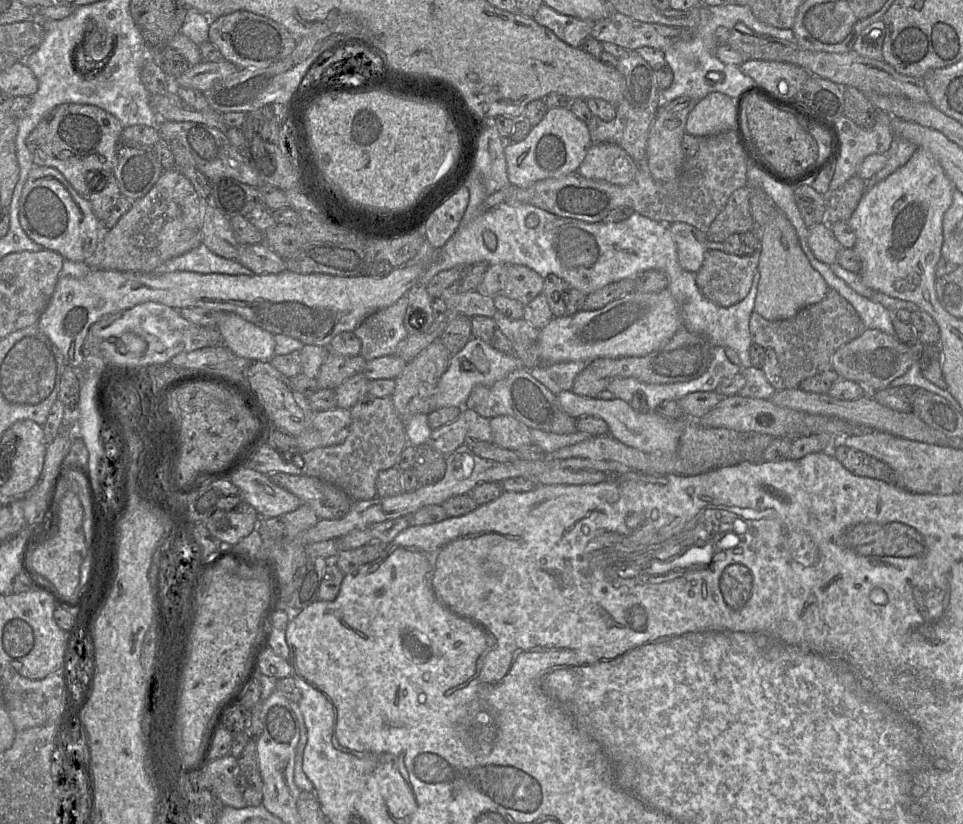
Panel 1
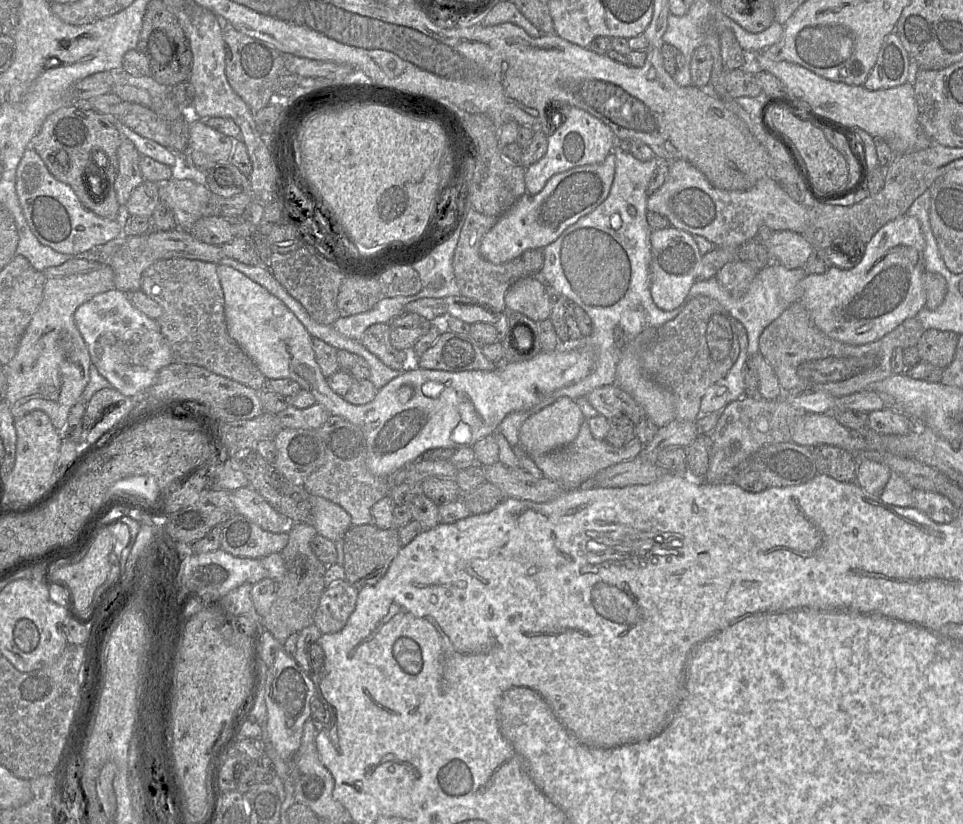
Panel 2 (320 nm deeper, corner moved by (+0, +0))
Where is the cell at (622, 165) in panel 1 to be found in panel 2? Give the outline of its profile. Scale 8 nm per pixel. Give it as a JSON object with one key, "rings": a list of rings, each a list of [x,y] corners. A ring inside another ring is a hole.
{"rings":[[[609,153],[600,164],[584,165],[553,175],[535,195],[525,193],[484,235],[481,256],[493,264],[510,262],[529,249],[544,248],[565,229],[593,211],[609,195],[615,175],[616,157]]]}

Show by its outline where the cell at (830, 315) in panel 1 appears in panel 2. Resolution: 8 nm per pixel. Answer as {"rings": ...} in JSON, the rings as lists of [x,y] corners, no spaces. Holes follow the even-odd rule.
{"rings":[[[799,300],[787,307],[777,319],[763,330],[759,337],[759,352],[774,369],[782,387],[782,393],[794,388],[802,388],[805,390],[823,391],[835,398],[841,398],[865,390],[869,385],[885,380],[893,375],[891,368],[893,351],[898,347],[905,349],[916,346],[925,330],[915,316],[906,319],[877,341],[861,345],[846,344],[834,340],[821,332],[814,325],[807,309]]]}

